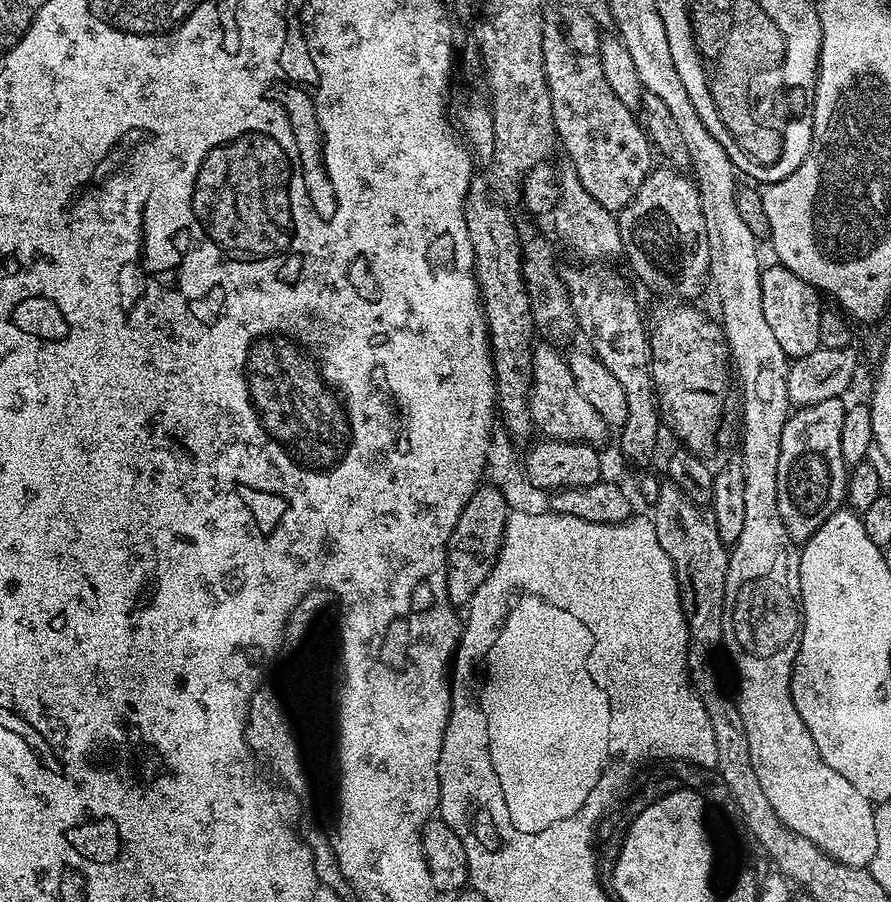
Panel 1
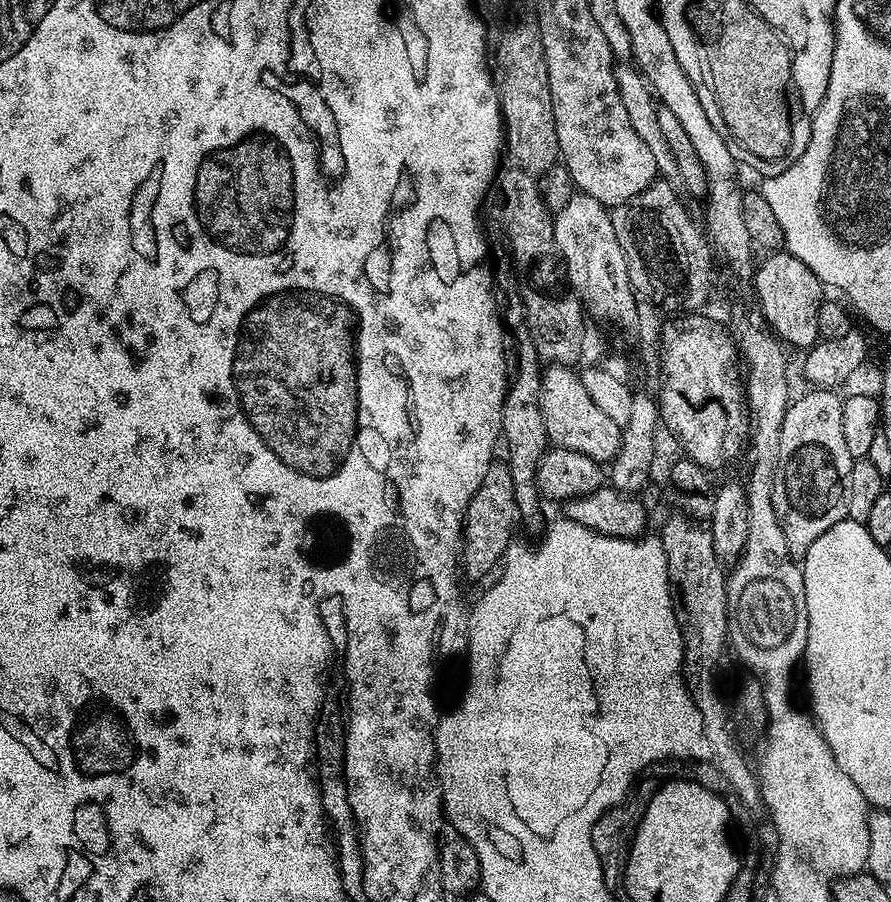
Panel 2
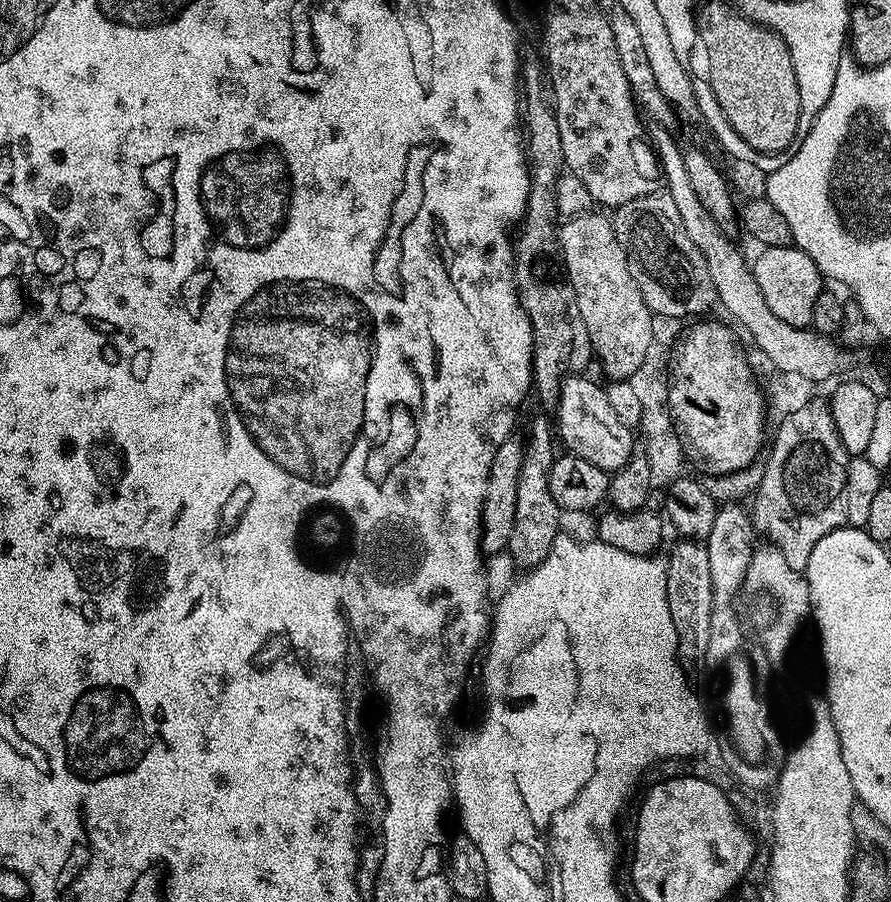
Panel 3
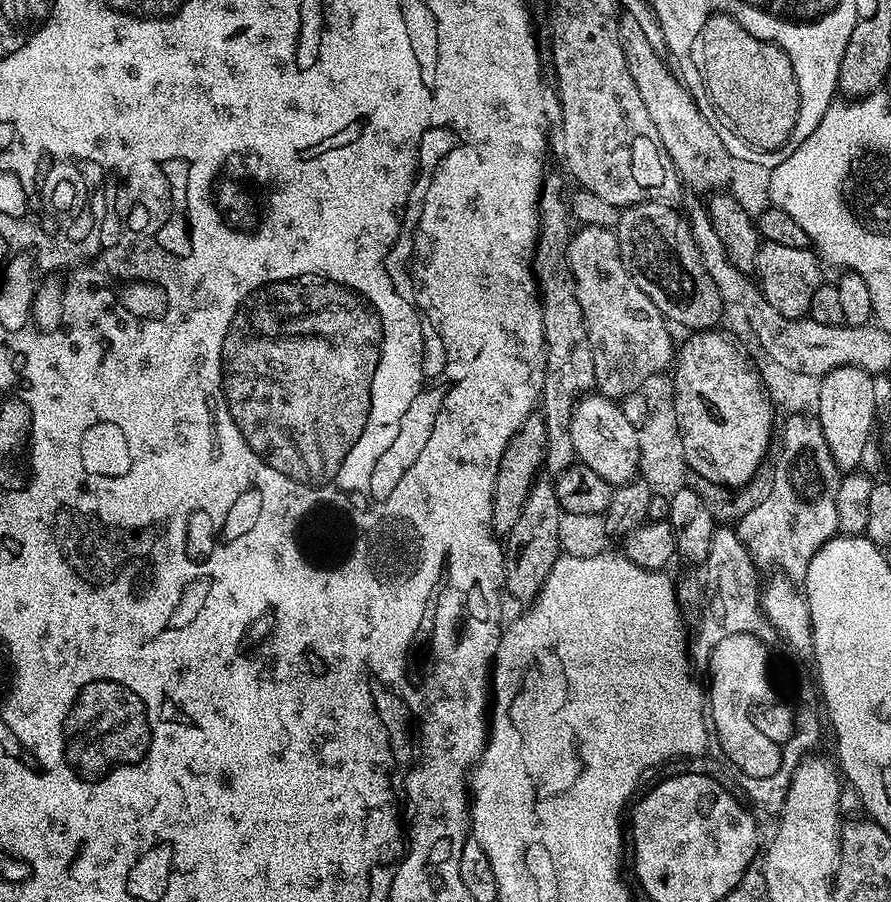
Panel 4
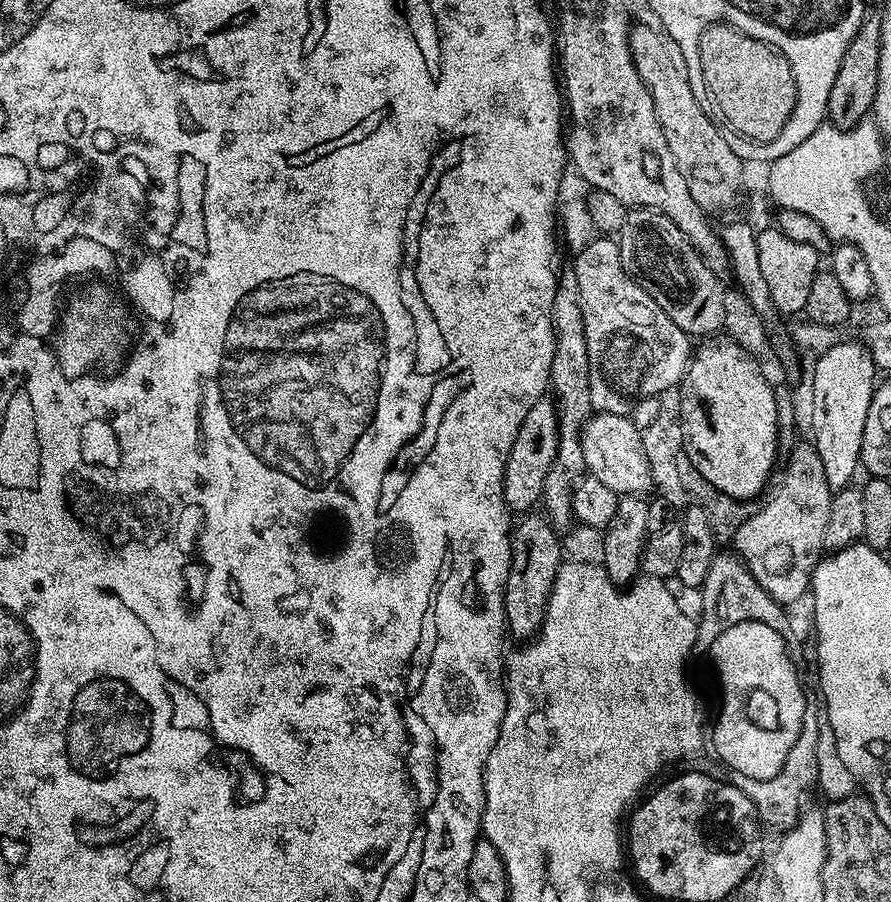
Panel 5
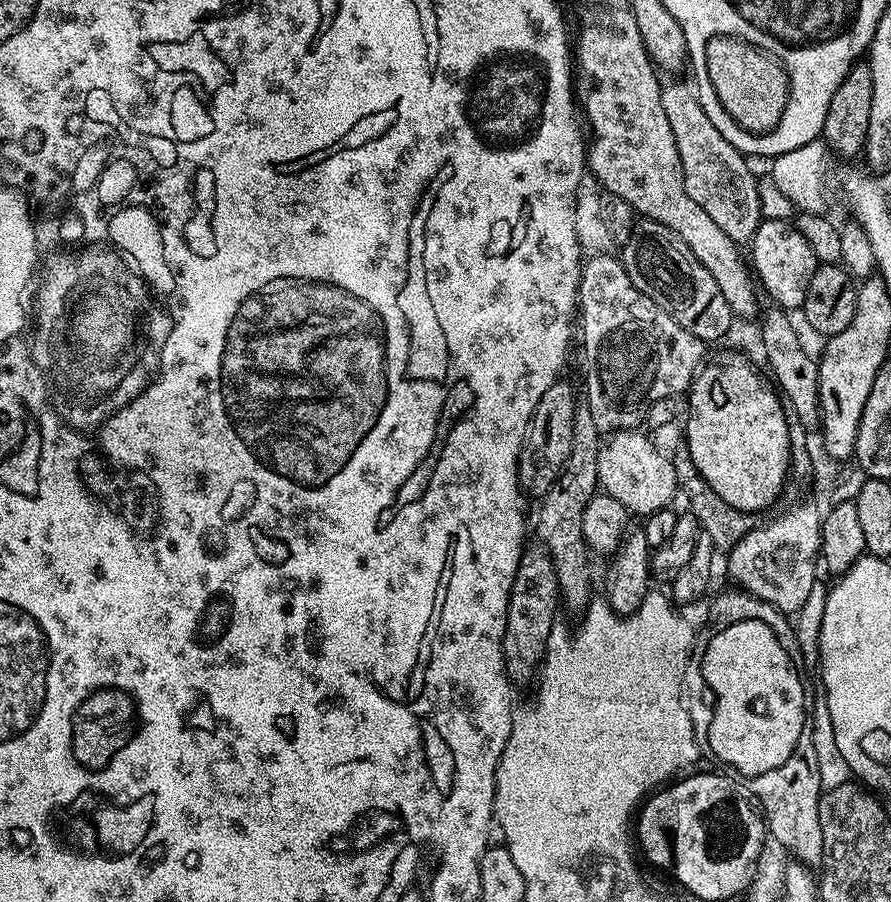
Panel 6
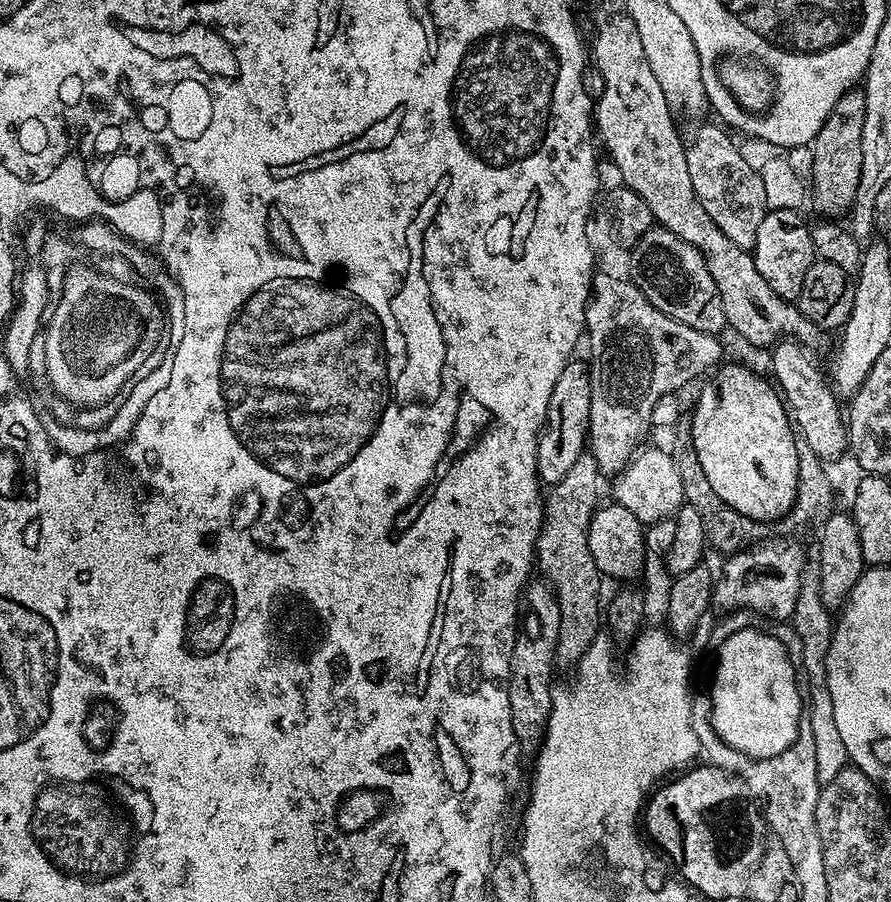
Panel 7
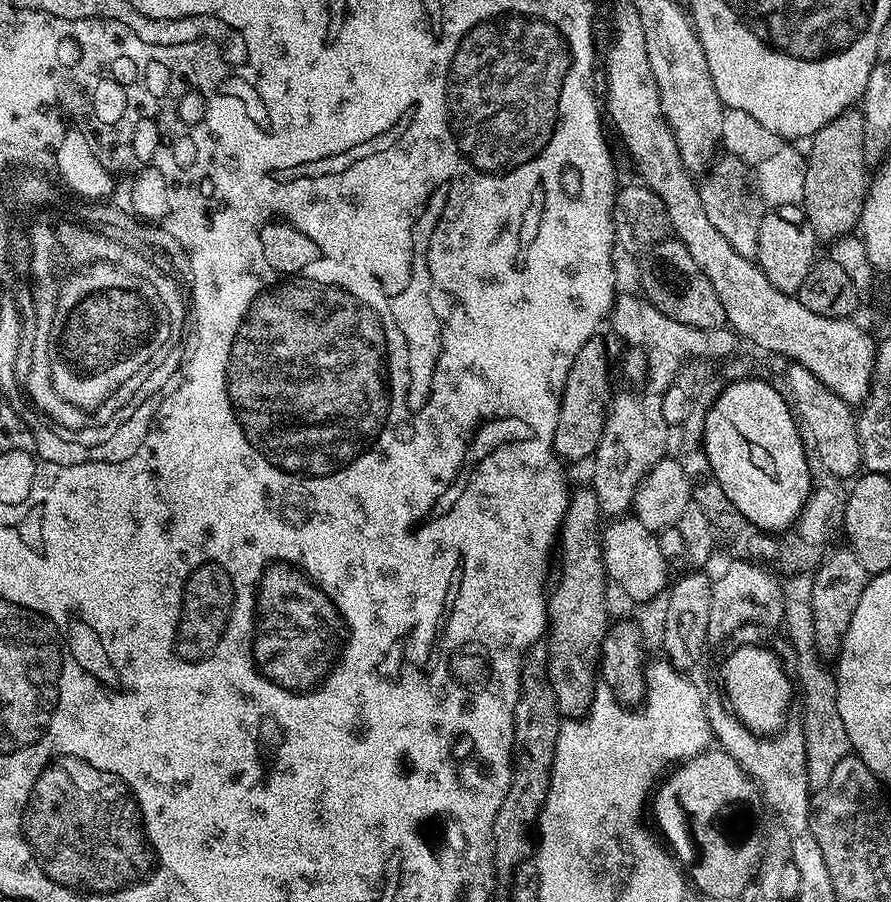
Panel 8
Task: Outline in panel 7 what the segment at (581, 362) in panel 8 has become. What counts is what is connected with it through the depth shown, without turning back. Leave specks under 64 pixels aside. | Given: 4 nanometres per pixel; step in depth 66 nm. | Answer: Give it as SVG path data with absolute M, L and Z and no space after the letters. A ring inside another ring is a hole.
M579 359L569 360L568 365L558 374L558 382L554 382L554 394L550 394L550 406L546 410L546 423L543 432L540 433L540 441L536 447L536 472L545 485L557 484L578 462L578 458L586 451L589 443L588 419L590 418L590 400L592 398L592 381L587 367L584 368L578 362Z

